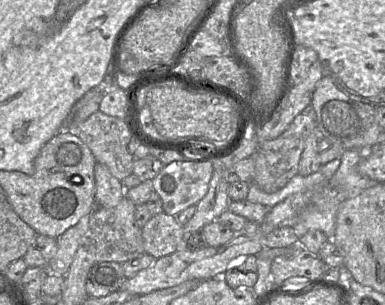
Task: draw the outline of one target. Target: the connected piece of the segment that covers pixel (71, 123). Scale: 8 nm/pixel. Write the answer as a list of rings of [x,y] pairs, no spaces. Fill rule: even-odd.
[[[107,68],[103,81],[84,93],[72,106],[68,116],[63,120],[62,129],[59,131],[70,131],[77,135],[77,126],[92,113],[99,110],[99,104],[103,96],[120,87],[116,84],[115,74]]]

